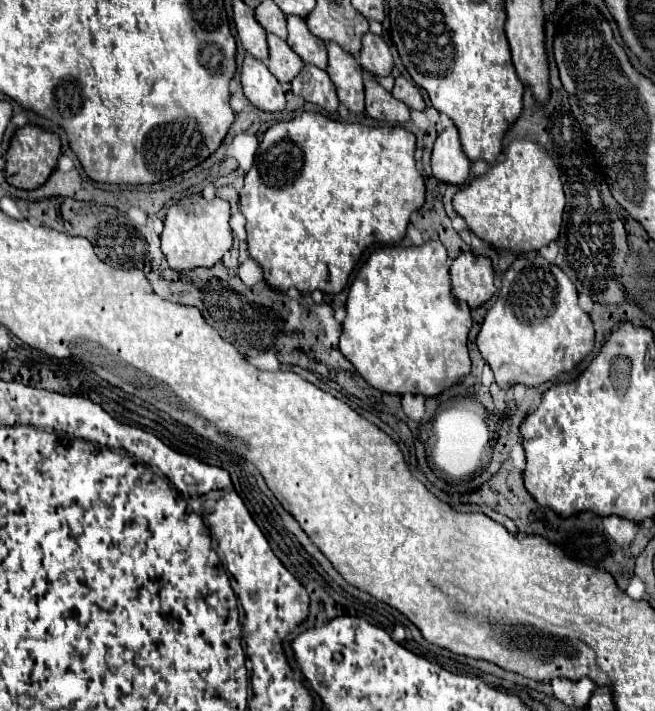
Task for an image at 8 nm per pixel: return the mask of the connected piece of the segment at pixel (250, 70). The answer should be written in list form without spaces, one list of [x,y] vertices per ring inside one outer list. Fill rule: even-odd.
[[[250,54],[244,58],[240,80],[244,86],[244,96],[258,110],[280,112],[286,108],[286,98],[280,82],[274,78],[264,62],[252,58]]]

